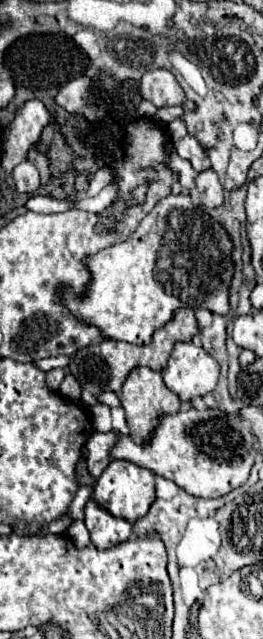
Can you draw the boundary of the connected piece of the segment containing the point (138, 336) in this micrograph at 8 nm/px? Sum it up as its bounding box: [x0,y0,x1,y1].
[57,193,235,345]

